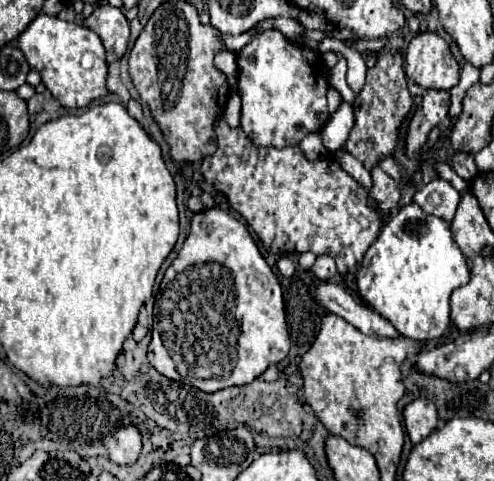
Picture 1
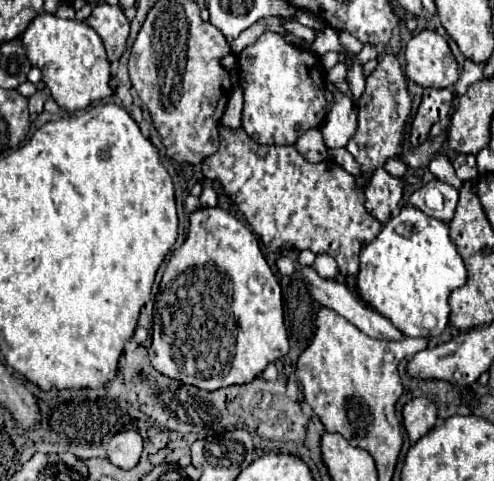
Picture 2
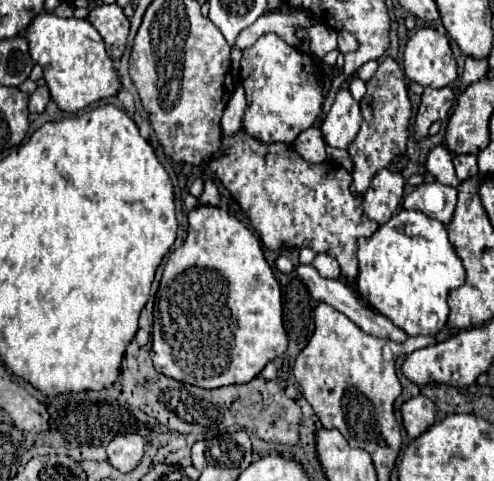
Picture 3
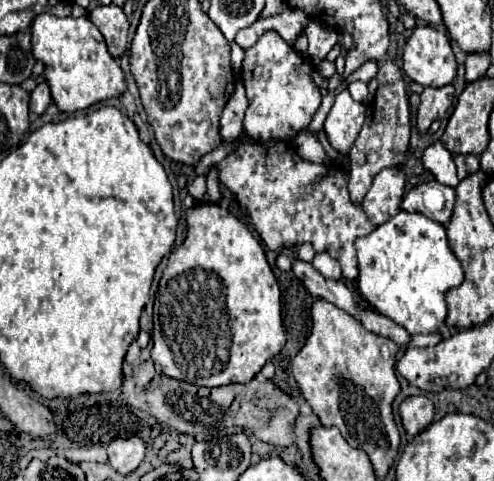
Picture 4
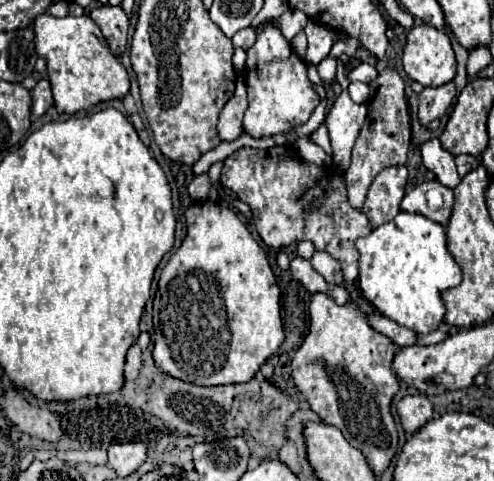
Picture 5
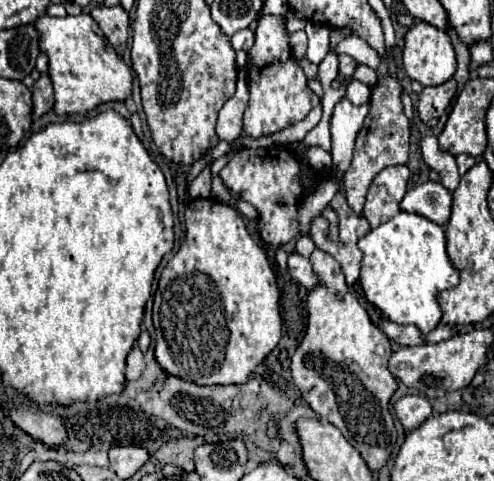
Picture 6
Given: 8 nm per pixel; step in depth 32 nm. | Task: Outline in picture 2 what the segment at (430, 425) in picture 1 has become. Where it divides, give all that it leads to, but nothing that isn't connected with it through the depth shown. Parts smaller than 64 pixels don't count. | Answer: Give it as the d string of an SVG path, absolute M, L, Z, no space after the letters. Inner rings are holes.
M414 398L410 400L404 410L404 428L412 442L418 442L422 436L426 436L436 426L436 406L428 398Z

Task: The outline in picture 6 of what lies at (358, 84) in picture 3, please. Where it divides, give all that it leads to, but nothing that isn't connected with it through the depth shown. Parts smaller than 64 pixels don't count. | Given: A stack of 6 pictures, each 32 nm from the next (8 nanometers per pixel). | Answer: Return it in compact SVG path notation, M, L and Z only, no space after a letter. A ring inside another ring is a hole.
M350 82L346 88L346 96L356 106L360 106L360 104L366 104L370 100L370 88L362 82Z

